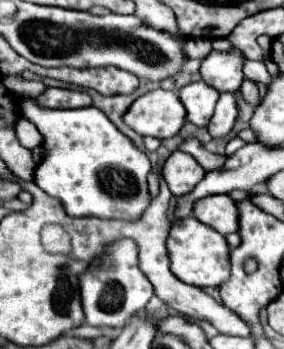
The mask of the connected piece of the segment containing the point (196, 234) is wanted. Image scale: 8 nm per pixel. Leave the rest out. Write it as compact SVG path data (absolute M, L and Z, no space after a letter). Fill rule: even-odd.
M189 216L187 220L175 220L171 224L171 232L167 238L167 254L171 260L171 272L175 272L179 280L191 286L221 286L229 278L229 246L225 242L225 236L201 224L193 216Z

